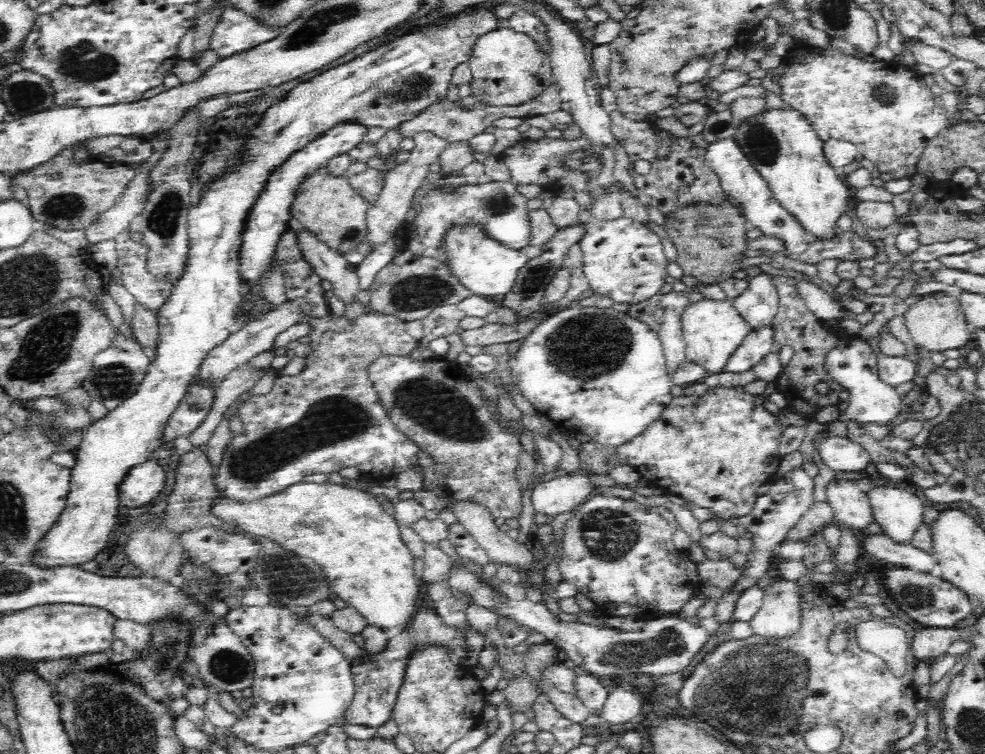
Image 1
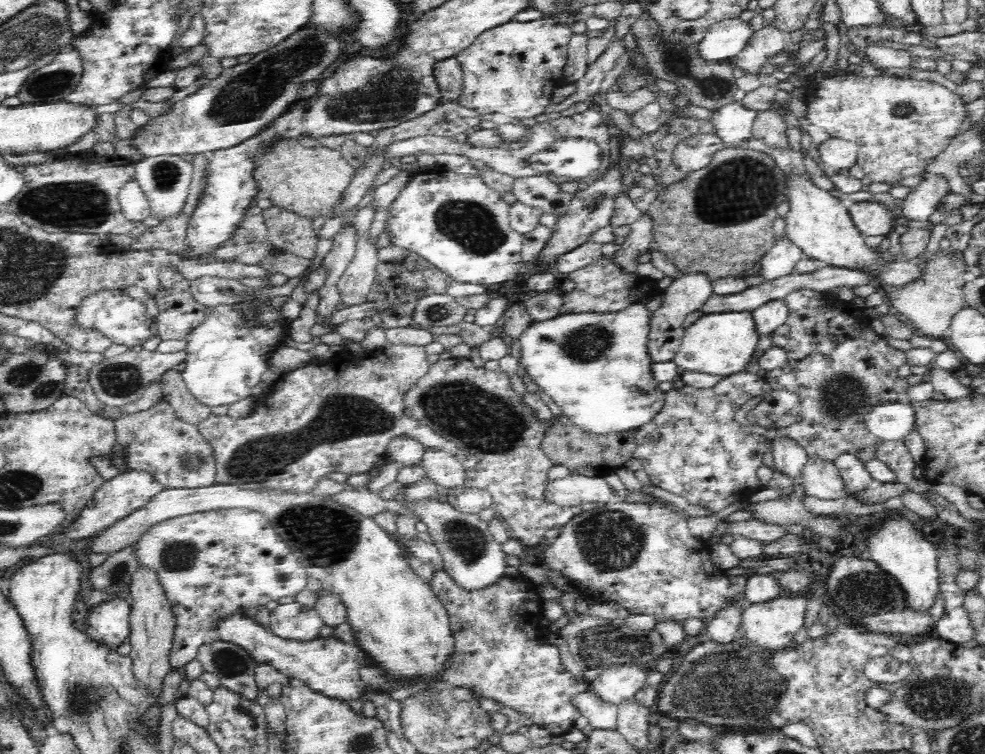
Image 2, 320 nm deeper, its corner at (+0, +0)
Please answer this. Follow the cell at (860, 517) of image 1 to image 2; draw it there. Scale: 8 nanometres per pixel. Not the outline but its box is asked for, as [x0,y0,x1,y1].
[801,460,848,500]

